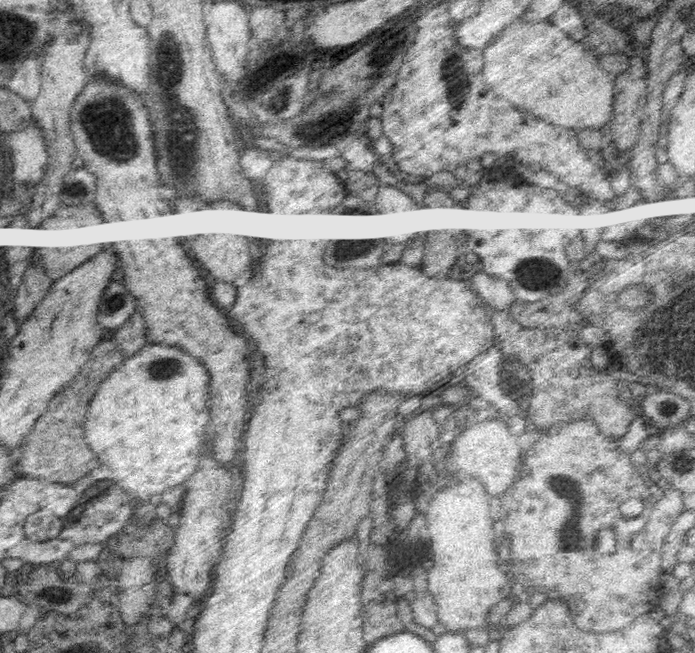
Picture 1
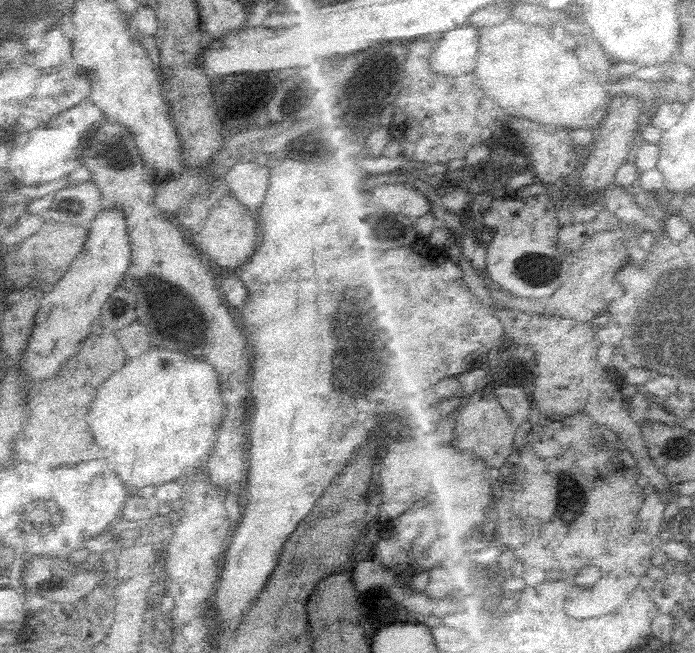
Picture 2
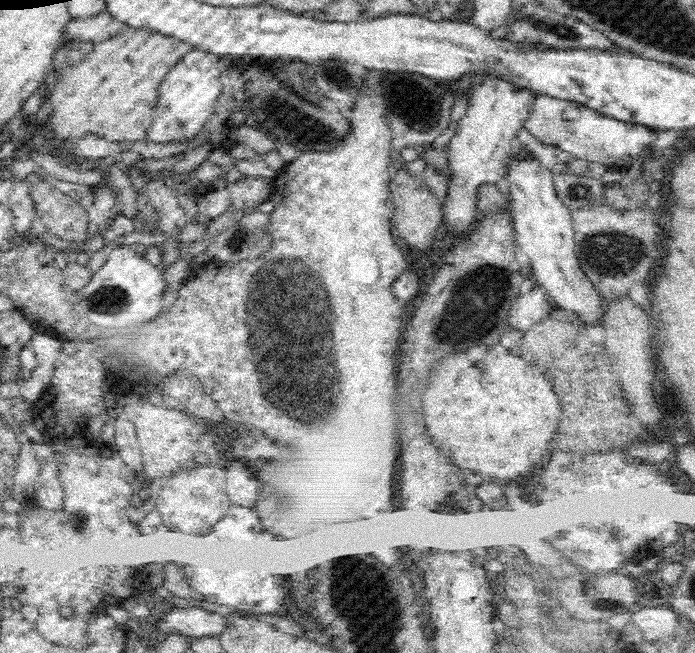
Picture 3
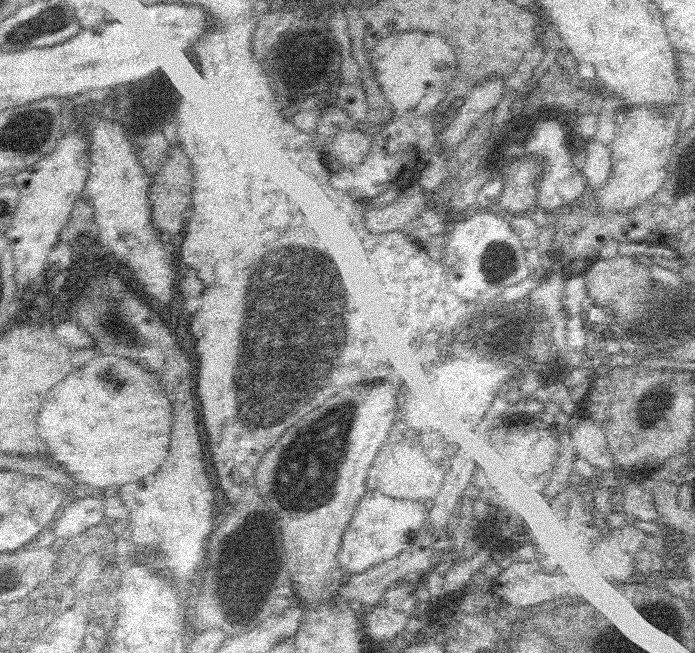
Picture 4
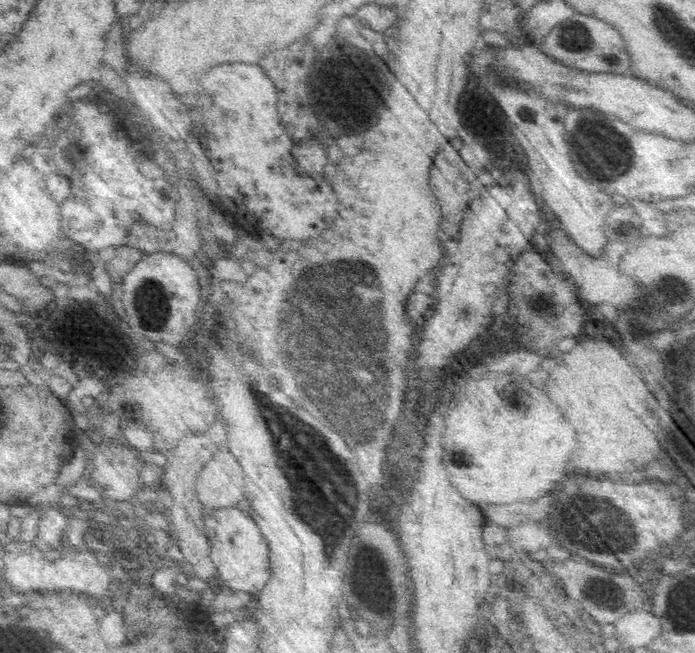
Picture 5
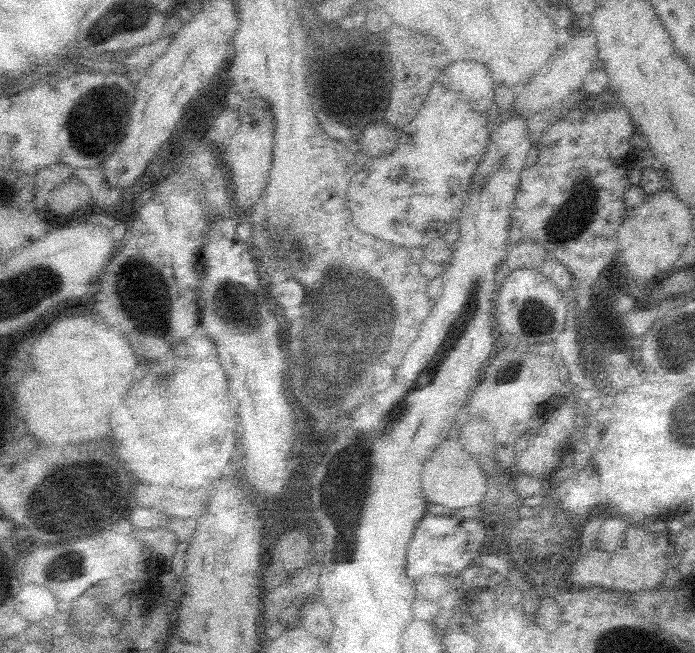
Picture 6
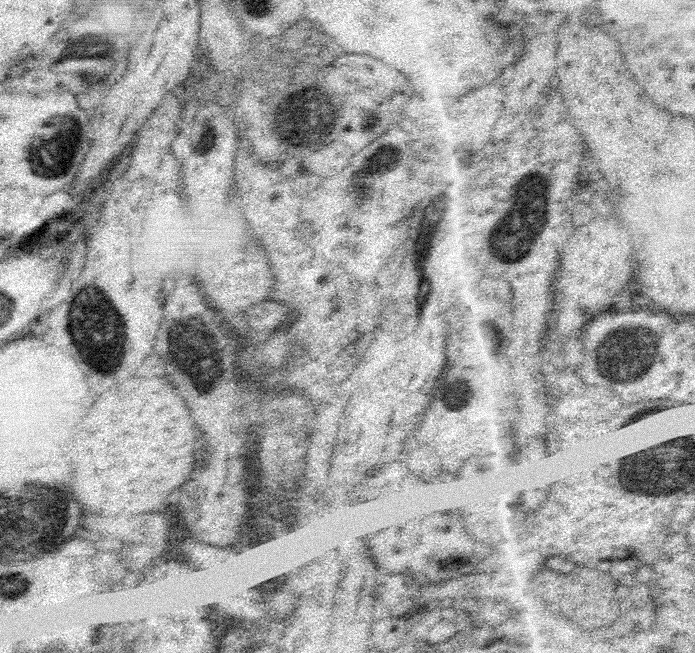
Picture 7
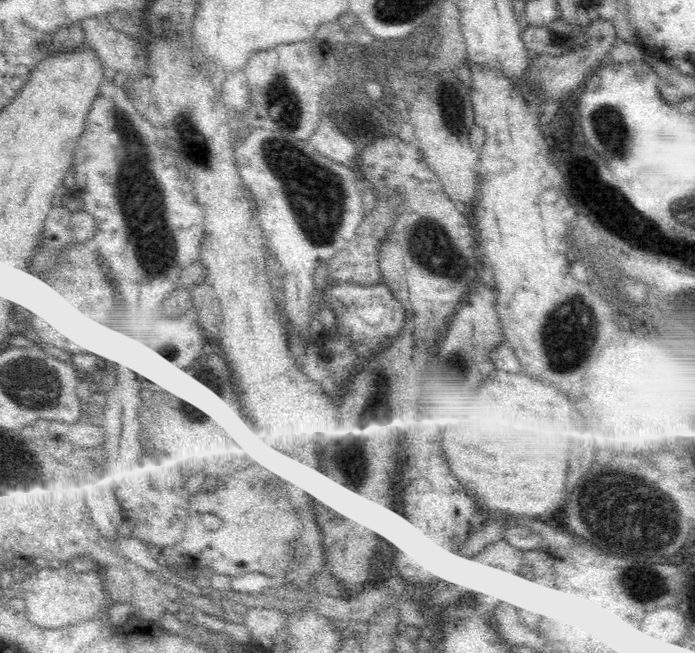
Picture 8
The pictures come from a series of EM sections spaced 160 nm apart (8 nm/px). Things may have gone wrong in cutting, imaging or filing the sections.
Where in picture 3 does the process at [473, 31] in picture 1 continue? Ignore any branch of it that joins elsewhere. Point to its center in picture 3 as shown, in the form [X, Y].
[188, 95]

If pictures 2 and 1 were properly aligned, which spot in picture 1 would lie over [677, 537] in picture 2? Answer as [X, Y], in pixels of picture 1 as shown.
[680, 553]

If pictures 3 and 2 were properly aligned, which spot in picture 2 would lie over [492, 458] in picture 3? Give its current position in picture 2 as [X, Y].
[162, 469]

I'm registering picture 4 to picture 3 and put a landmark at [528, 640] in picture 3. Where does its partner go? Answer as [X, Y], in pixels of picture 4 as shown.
[81, 616]

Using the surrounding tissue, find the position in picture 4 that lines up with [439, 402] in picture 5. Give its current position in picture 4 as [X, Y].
[177, 392]

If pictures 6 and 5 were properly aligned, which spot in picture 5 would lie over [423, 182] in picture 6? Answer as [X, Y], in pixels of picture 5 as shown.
[268, 186]

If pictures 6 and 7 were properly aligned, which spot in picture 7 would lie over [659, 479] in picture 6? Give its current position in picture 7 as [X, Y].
[608, 522]

